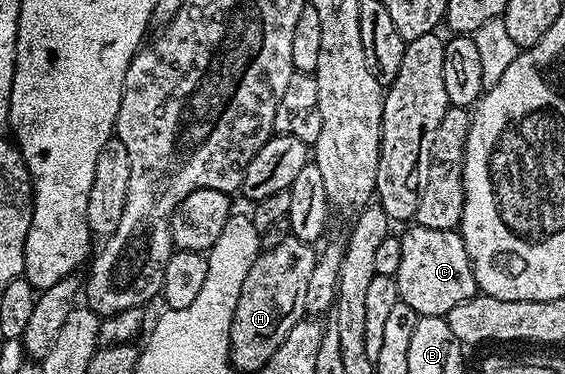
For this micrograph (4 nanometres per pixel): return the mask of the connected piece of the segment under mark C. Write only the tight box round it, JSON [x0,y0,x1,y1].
[395,223,477,318]

